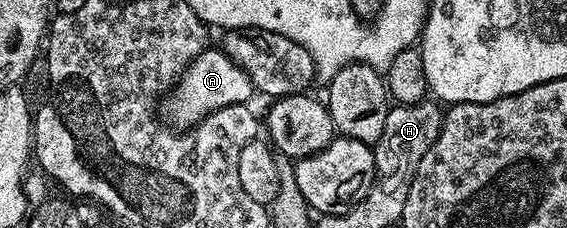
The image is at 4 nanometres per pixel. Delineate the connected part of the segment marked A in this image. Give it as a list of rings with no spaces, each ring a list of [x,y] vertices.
[[[206,48],[199,56],[195,56],[193,61],[189,63],[188,68],[179,75],[175,83],[175,89],[177,91],[174,92],[173,99],[169,102],[170,119],[168,118],[168,121],[177,128],[188,128],[196,125],[213,110],[218,110],[224,106],[239,106],[248,103],[250,101],[248,98],[254,97],[255,94],[253,81],[249,79],[247,72],[241,66],[234,64],[226,56],[224,50],[220,48]]]

